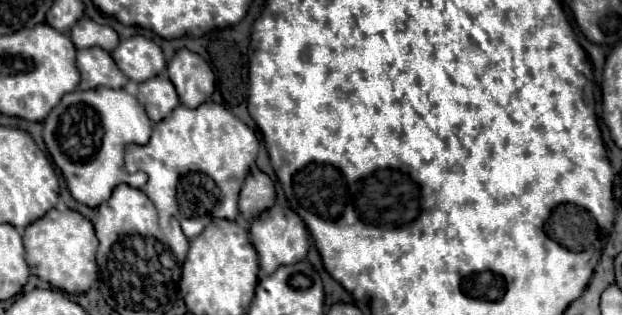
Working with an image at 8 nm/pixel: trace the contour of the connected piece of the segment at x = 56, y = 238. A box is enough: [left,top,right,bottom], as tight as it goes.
[23,209,99,293]

